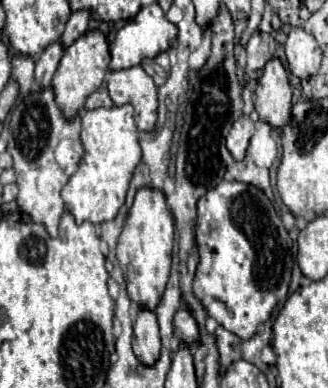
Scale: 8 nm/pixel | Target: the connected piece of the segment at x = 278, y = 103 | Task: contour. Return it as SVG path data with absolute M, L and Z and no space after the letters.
M278 58L266 64L258 86L254 92L254 108L260 120L272 128L284 128L290 122L292 90L288 84L288 74Z

